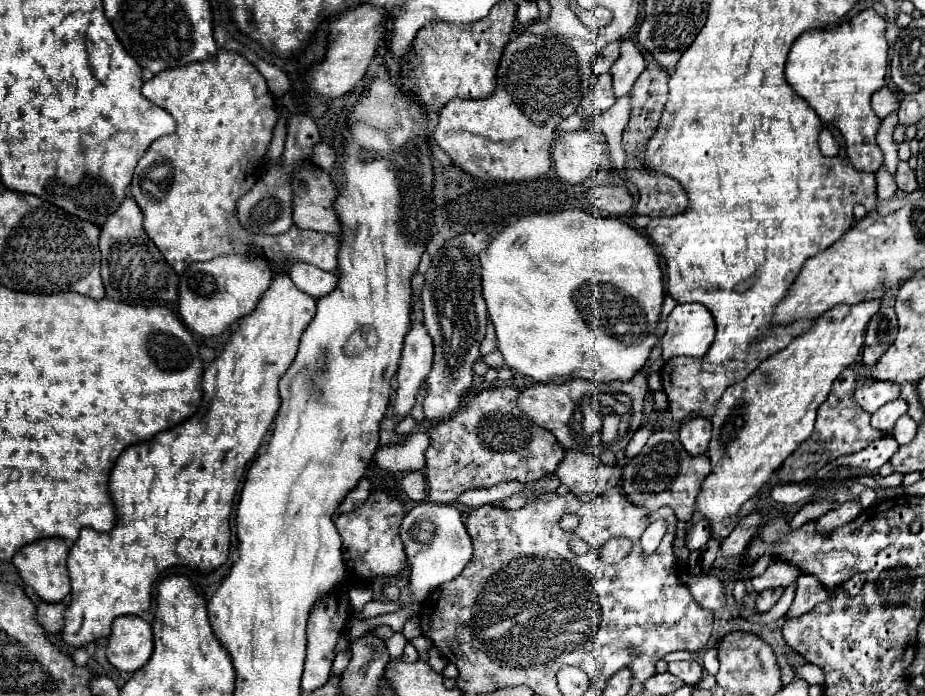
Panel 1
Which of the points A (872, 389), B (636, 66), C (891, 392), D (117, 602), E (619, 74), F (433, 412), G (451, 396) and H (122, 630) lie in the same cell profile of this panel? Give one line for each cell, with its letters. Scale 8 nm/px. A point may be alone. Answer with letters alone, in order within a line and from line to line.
A C
B E
D
F G
H

